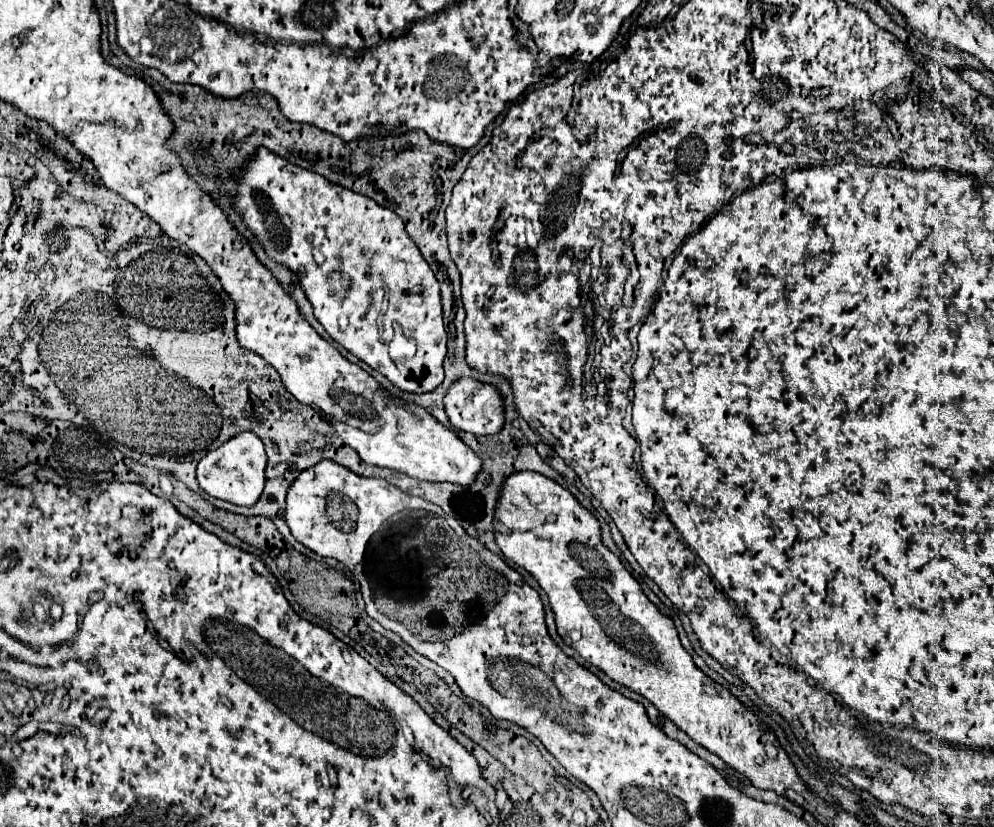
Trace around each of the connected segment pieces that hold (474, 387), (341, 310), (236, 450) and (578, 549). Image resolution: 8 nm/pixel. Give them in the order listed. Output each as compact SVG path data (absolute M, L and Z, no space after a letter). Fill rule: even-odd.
M474 378L456 380L444 396L444 408L452 426L458 428L458 430L464 430L464 432L496 434L504 426L504 402L502 402L500 392L496 390L496 386L482 384Z
M258 148L254 160L246 164L244 176L238 182L234 208L244 216L244 222L258 236L268 256L288 266L292 272L298 272L302 290L314 308L314 316L332 340L376 372L384 374L404 392L422 394L434 390L442 382L442 360L446 356L448 338L442 324L440 284L416 244L406 234L404 222L390 208L378 206L372 198L336 186L320 174L298 168L266 148ZM394 322L412 328L412 338L416 340L416 354L402 362L394 362L388 354Z
M242 432L230 438L220 448L208 452L198 464L198 484L200 488L220 500L238 504L238 506L254 506L258 496L264 490L264 468L266 468L266 452L262 440L252 432Z
M516 472L504 486L496 508L496 544L502 554L530 572L540 588L548 594L550 608L556 616L558 634L568 642L570 630L580 630L580 642L572 642L572 648L586 658L590 664L600 668L614 682L634 690L636 694L650 700L666 718L670 718L680 730L684 730L694 742L708 748L712 754L720 756L730 768L746 776L756 788L766 790L766 744L776 742L776 734L756 718L736 696L726 688L710 680L696 668L692 656L682 648L674 622L660 614L660 610L646 598L640 584L622 566L620 558L612 554L600 540L598 520L560 484L536 474L536 472Z

